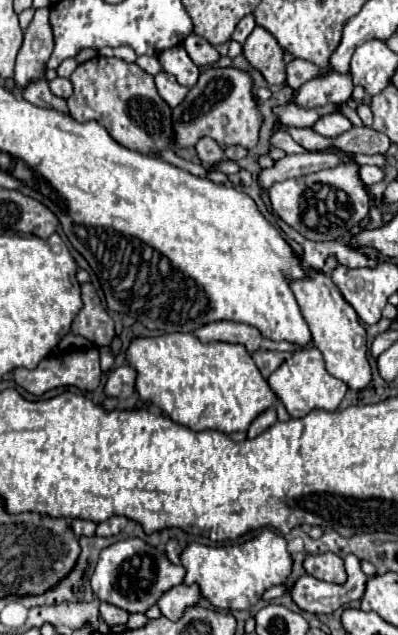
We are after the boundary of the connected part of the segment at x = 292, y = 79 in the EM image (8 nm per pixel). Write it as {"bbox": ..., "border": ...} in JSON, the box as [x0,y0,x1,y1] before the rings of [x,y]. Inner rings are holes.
{"bbox":[287,60,321,90],"border":[[[293,60],[287,64],[287,84],[293,88],[293,90],[299,90],[305,82],[309,82],[311,78],[315,78],[321,70],[307,62],[307,60]]]}

